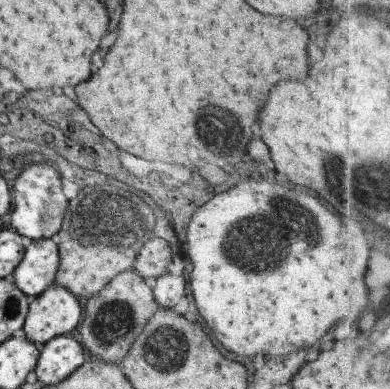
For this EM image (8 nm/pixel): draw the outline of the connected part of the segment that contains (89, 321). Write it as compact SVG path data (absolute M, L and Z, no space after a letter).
M133 269L122 272L109 281L99 294L88 300L85 320L79 329L81 340L93 359L101 358L105 362L119 364L159 308L152 289L140 274Z

